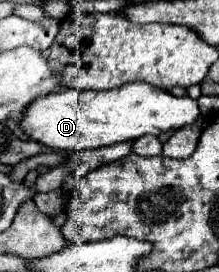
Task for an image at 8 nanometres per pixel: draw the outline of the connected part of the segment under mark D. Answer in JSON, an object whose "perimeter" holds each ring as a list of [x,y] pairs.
{"perimeter":[[[132,81],[108,91],[78,91],[68,87],[58,93],[50,93],[36,99],[26,109],[20,125],[26,135],[46,147],[62,151],[84,151],[124,141],[136,141],[142,135],[178,131],[184,125],[194,123],[198,115],[200,111],[194,99],[174,97],[170,91],[150,87],[150,83],[146,85],[146,81]]]}

